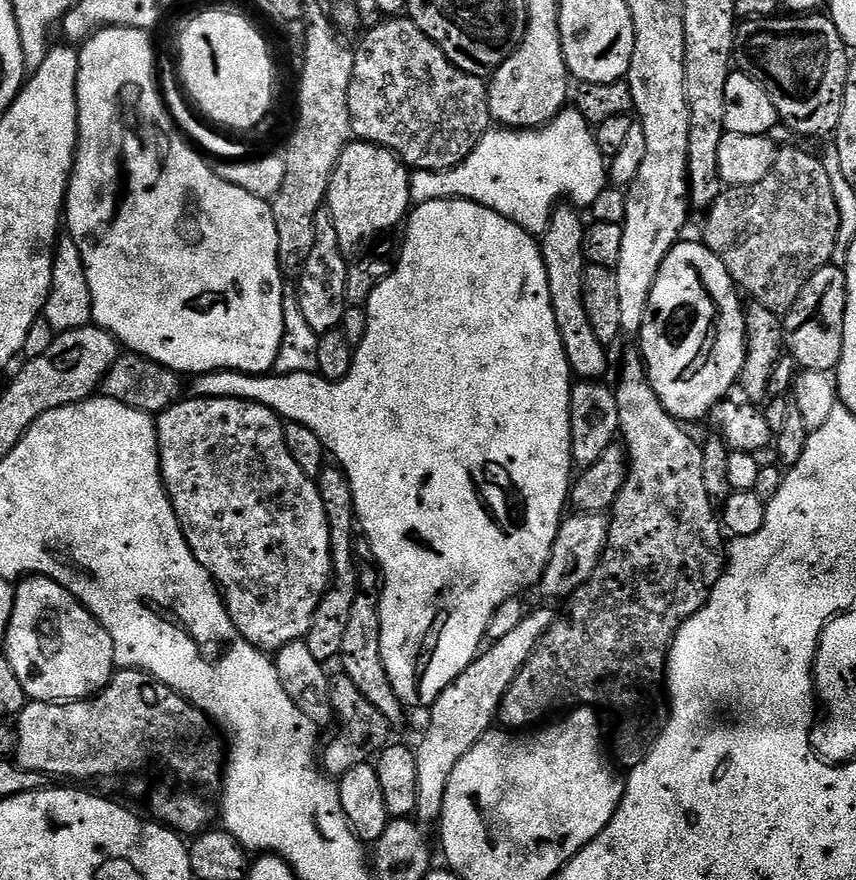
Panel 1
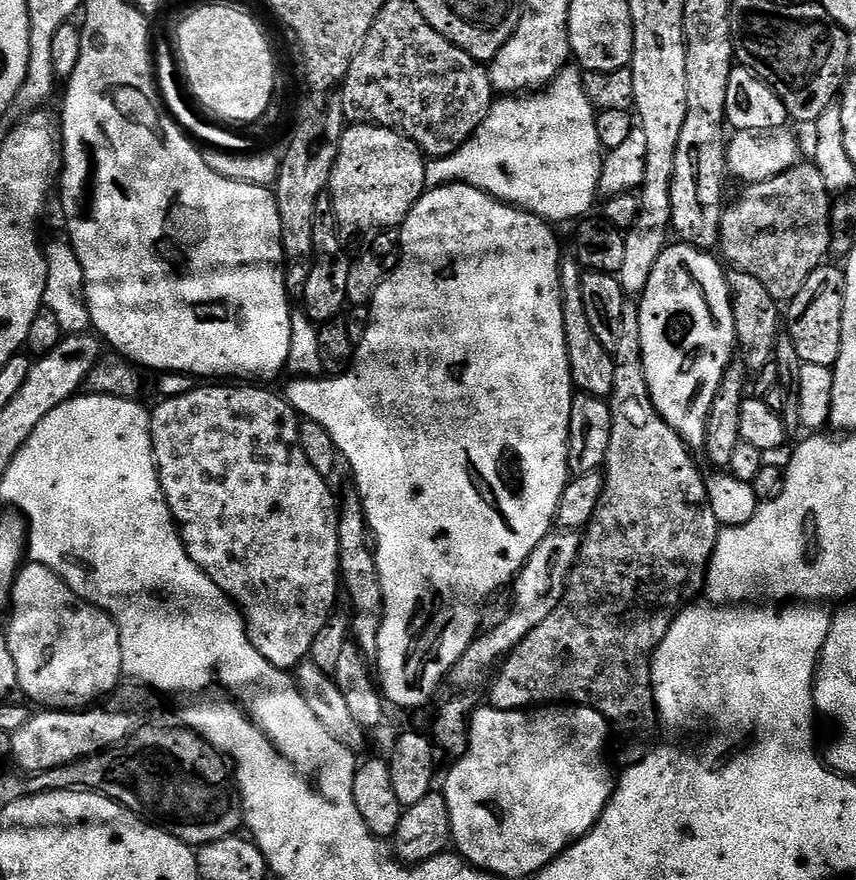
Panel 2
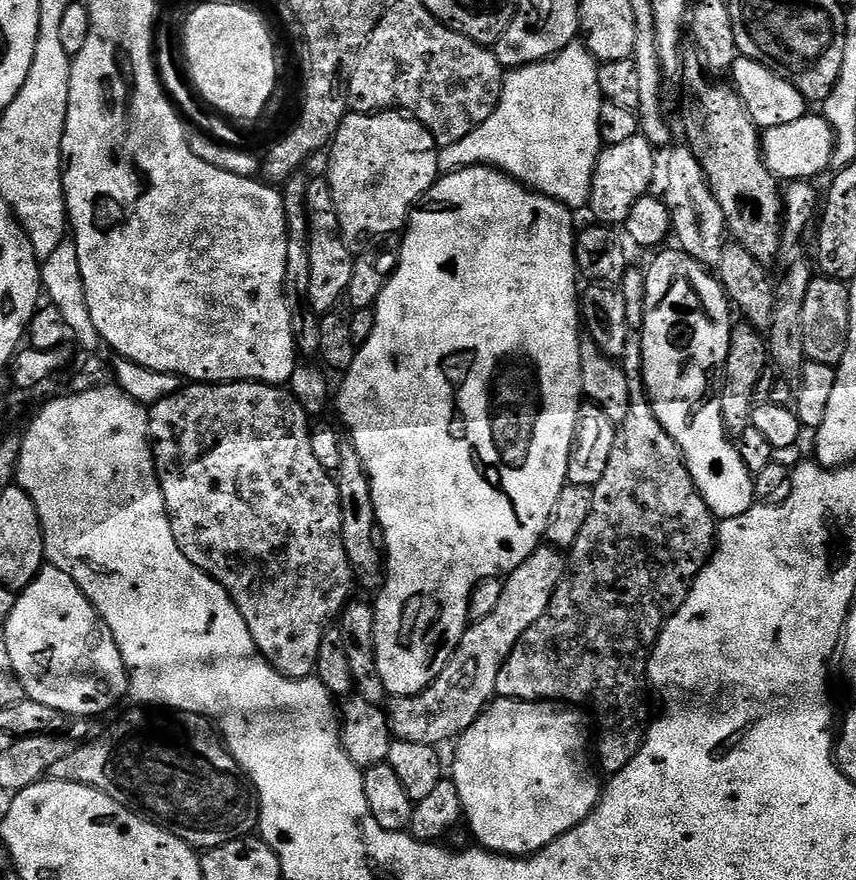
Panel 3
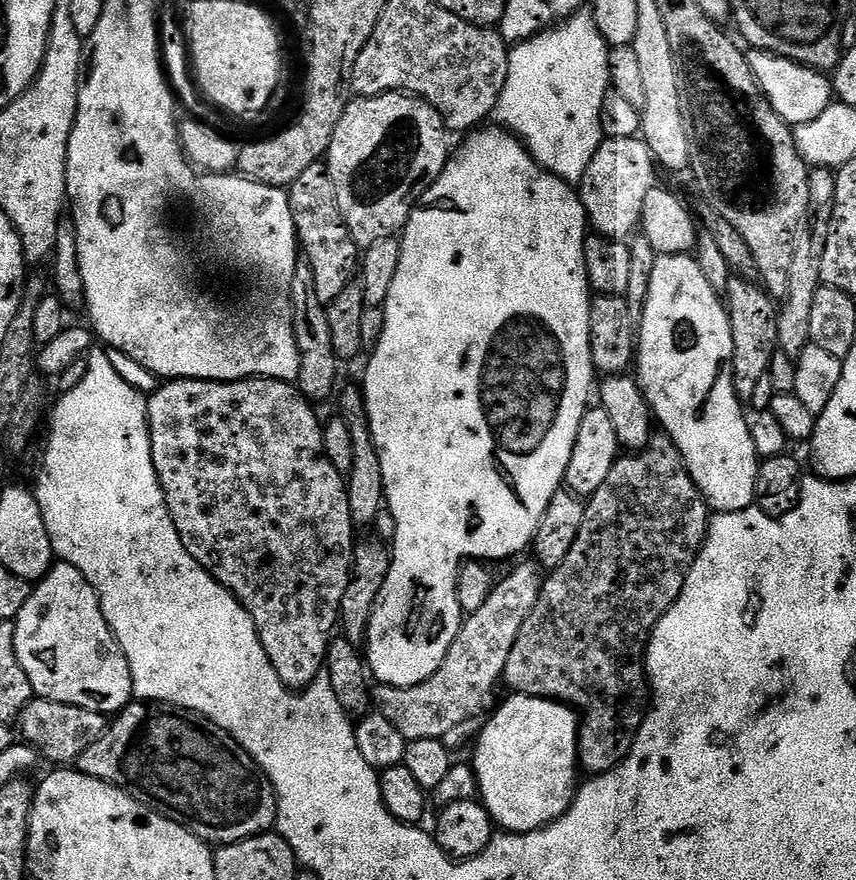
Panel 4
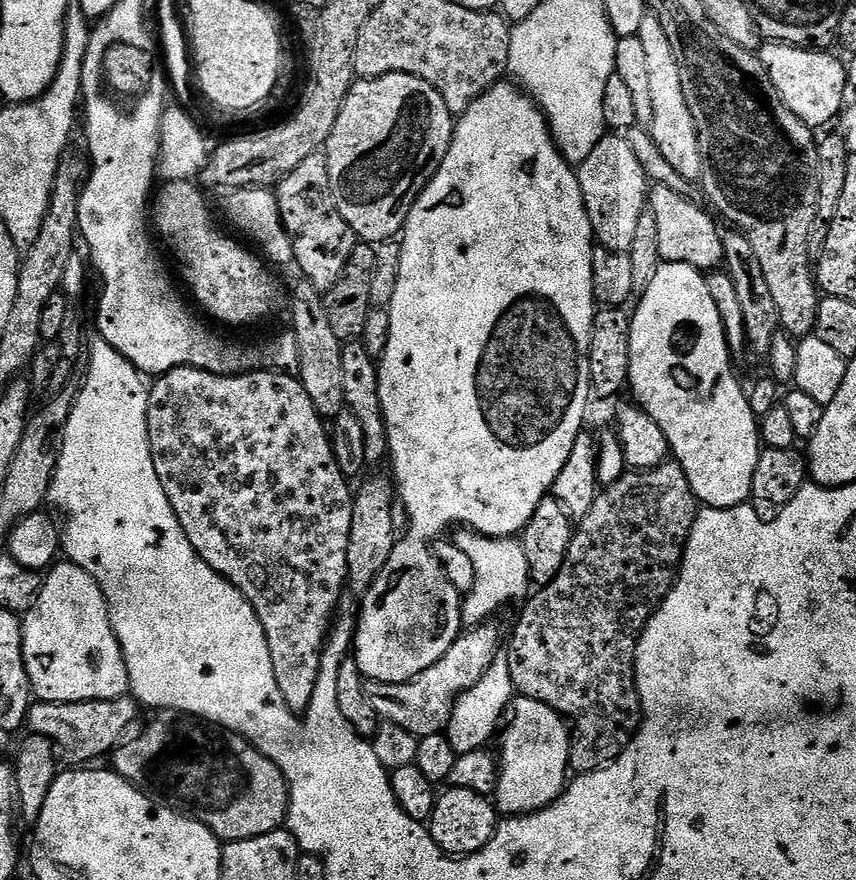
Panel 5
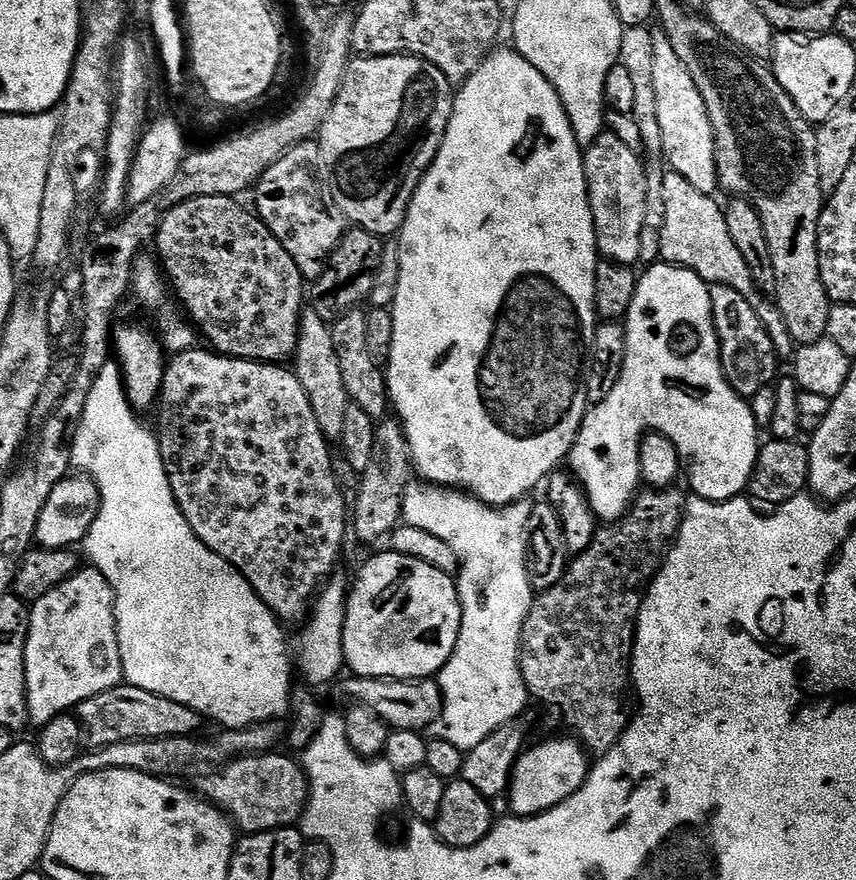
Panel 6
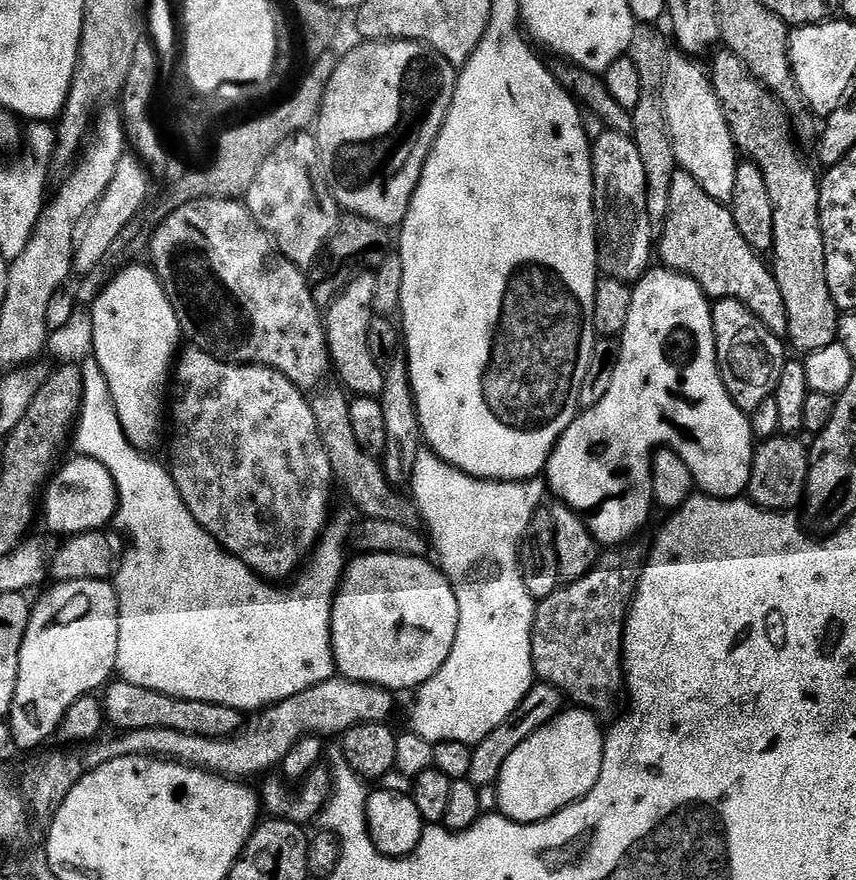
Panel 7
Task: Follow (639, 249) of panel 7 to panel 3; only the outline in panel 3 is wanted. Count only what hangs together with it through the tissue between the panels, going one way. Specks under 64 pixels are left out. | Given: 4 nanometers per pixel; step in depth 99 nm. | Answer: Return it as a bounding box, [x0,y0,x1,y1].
[588,134,657,226]

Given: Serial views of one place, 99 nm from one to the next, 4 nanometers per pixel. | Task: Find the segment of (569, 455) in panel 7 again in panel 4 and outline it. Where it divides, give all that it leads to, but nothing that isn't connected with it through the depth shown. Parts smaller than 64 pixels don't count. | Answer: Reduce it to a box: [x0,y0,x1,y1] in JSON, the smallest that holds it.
[634,254,761,513]

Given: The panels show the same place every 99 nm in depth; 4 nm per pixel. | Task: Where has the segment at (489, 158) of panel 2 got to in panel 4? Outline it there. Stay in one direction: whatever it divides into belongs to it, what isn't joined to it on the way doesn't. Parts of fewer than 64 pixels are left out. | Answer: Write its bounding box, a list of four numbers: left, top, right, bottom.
[494,10,612,185]

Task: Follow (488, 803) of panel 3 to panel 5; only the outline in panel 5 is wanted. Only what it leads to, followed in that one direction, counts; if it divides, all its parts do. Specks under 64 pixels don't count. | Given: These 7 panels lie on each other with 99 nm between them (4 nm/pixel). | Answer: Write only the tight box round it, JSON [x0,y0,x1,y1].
[494,695,572,818]

